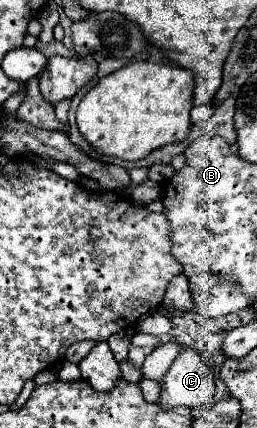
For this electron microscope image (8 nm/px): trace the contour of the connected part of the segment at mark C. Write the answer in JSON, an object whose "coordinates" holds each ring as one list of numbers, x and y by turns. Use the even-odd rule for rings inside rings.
{"coordinates":[[183,347,161,379,159,403,171,407,199,407,213,399,215,369,207,365,201,351]]}

